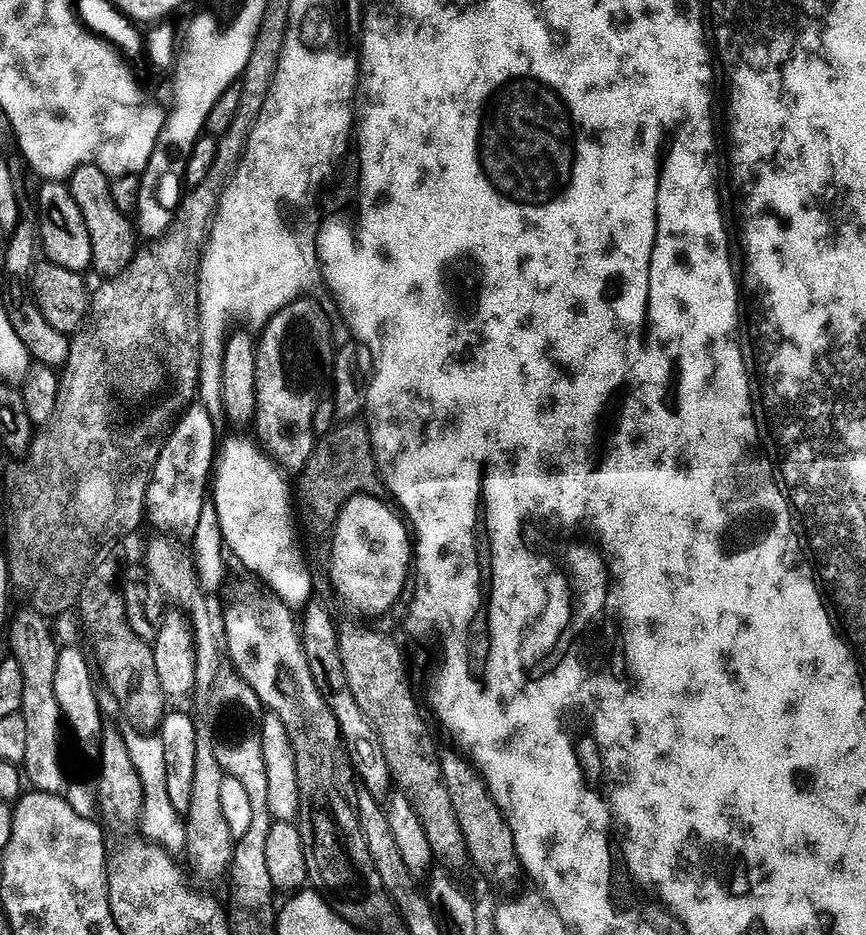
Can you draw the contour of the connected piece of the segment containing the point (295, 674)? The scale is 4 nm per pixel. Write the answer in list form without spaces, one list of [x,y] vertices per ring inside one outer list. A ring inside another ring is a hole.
[[[244,584],[232,592],[224,610],[227,634],[227,655],[237,673],[259,695],[265,709],[281,718],[290,738],[298,776],[299,814],[296,825],[306,851],[309,883],[320,890],[338,890],[347,886],[352,868],[339,833],[326,834],[331,819],[318,804],[318,778],[333,781],[343,764],[347,763],[337,718],[328,708],[317,683],[303,646],[303,639],[295,628],[284,629],[286,607],[274,593],[256,584]]]

